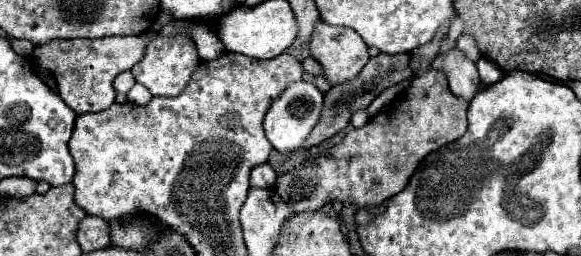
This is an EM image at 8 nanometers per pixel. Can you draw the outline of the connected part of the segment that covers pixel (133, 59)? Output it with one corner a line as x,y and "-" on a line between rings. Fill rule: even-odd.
101,37
101,39
63,39
63,41
47,41
43,45
35,47
35,59
41,67
49,69
59,85
59,97
63,97
65,103
71,105
71,109
77,109
77,99
81,101
83,95
95,95
95,97
107,97
101,101
101,107
107,109
115,99
113,79
131,69
141,57
145,43
151,39
141,37
-
75,105
75,107
73,107

